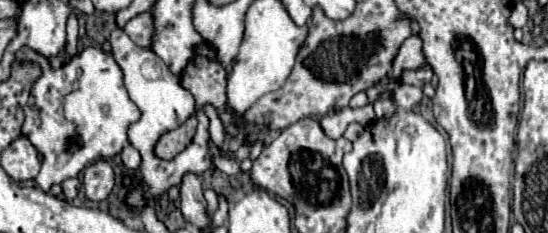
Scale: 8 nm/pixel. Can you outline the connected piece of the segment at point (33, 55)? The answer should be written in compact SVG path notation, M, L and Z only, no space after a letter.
M24 46L16 58L42 66L42 76L30 92L30 106L24 108L26 120L22 134L30 138L44 158L40 174L36 176L36 184L44 192L48 192L52 184L78 176L94 160L112 158L124 148L128 142L126 130L140 118L140 110L128 98L122 70L112 52L104 52L100 46L86 46L60 68L52 68L46 56L28 46Z

